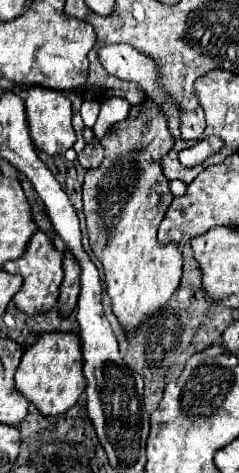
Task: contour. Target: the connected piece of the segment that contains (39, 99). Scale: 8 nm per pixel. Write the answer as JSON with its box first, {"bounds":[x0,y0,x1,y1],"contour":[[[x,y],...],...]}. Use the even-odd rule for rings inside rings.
{"bounds":[26,86,76,156],"contour":[[[30,86],[26,98],[26,116],[30,126],[30,136],[34,146],[50,156],[64,154],[76,142],[76,132],[72,126],[72,102],[60,90],[44,88],[44,86]]]}

